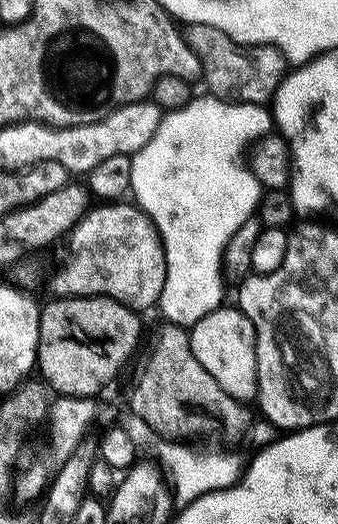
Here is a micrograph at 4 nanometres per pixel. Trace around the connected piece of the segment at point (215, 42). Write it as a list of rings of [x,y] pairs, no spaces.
[[[196,22],[186,27],[185,37],[203,65],[202,81],[207,81],[211,89],[208,91],[216,98],[228,102],[251,102],[254,106],[270,103],[275,97],[276,88],[289,73],[289,63],[283,51],[273,46],[252,46],[248,49],[246,45],[235,42],[225,32],[221,32],[221,28]]]

